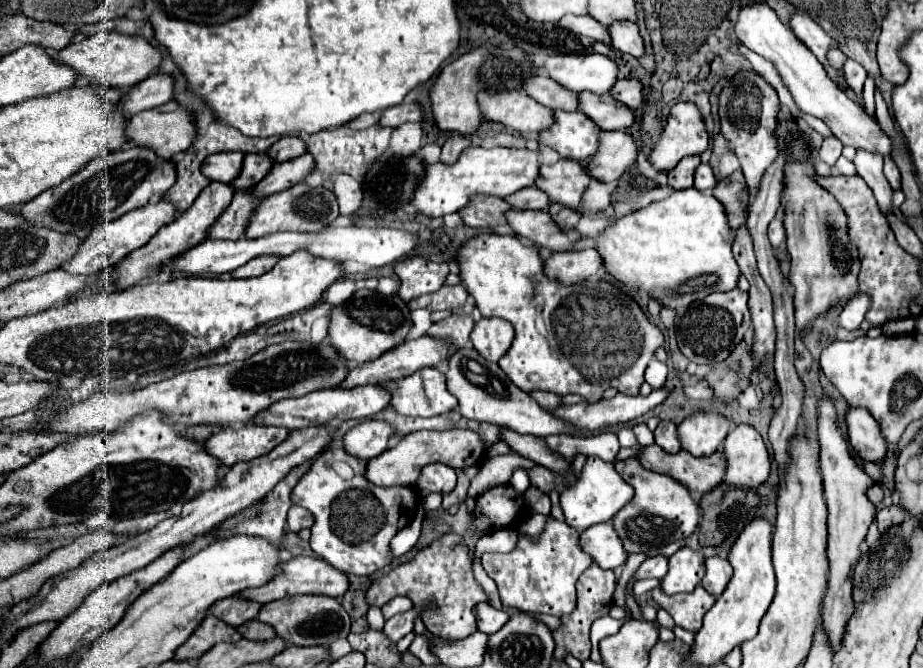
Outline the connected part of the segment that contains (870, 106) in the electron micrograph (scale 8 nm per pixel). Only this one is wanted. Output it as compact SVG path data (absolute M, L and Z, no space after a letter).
M868 77L866 79L866 85L864 85L864 107L866 111L872 115L872 119L876 119L876 113L874 113L874 81Z

